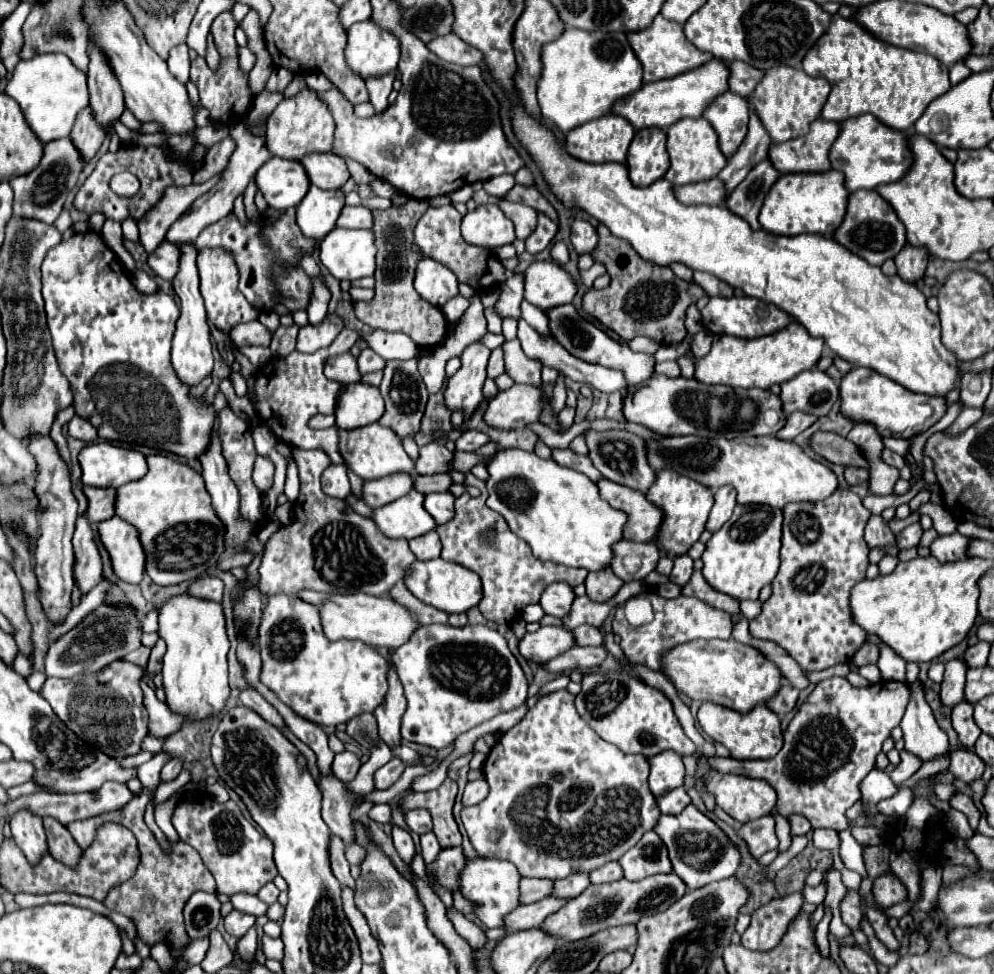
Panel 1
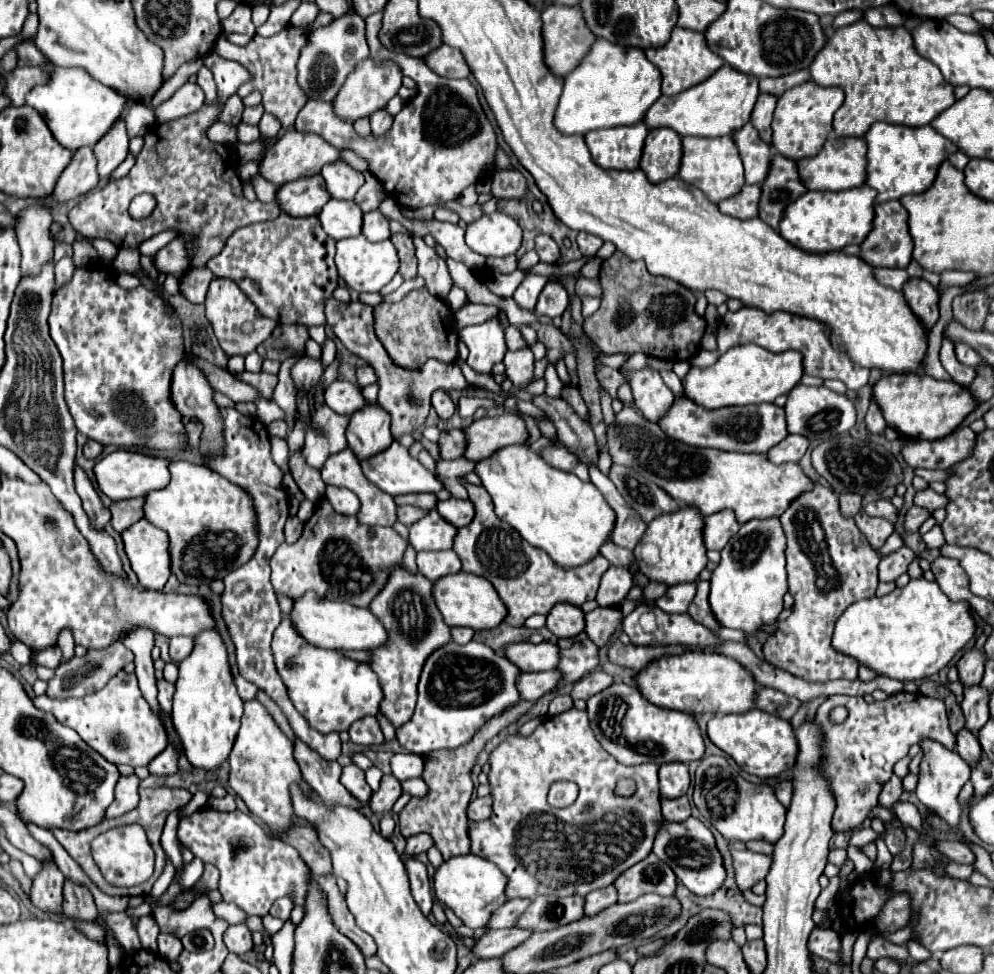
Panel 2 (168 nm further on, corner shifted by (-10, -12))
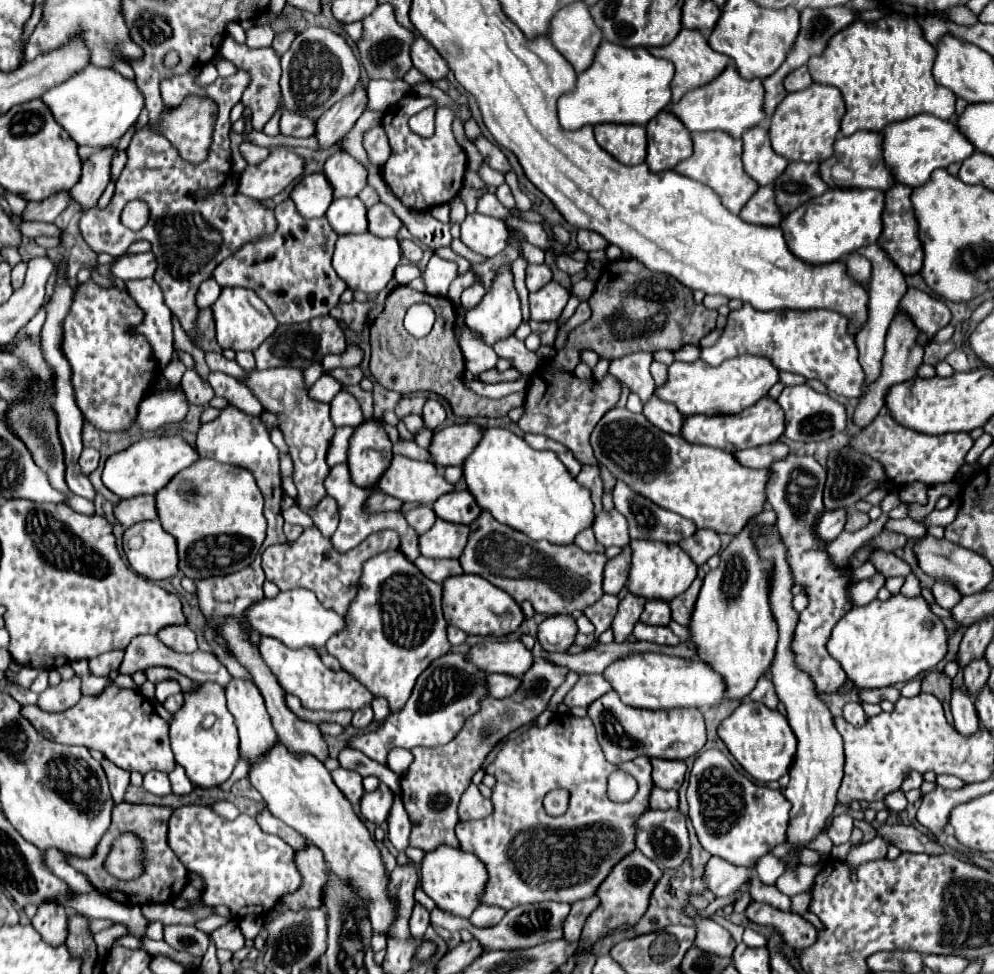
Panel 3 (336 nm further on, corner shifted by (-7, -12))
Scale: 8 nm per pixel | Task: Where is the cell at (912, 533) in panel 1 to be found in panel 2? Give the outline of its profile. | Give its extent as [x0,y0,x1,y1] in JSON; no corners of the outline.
[878,548,914,582]

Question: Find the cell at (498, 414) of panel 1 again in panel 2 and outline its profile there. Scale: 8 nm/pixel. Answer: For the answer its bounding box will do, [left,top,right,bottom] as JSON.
[462,414,528,462]

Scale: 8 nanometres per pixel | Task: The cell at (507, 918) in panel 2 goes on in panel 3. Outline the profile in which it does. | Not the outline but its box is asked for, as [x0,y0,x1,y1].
[471,904,505,928]

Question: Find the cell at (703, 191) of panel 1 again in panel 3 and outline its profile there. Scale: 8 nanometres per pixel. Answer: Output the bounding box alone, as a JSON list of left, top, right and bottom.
[739,186,783,226]

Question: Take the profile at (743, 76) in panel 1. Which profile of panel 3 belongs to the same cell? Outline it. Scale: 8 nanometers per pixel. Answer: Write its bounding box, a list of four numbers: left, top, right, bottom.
[783,66,813,92]

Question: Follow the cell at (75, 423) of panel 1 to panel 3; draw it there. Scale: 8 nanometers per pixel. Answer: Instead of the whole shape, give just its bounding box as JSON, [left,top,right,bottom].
[79,448,99,476]

